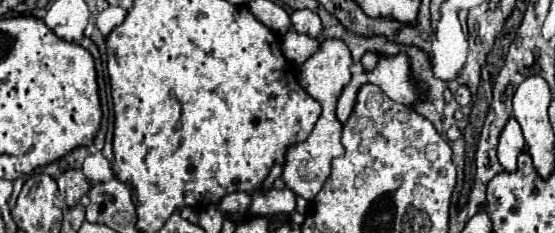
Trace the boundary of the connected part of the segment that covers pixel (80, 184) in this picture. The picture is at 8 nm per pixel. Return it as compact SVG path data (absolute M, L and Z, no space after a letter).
M67 169L59 179L57 179L57 185L59 185L59 191L61 191L61 195L65 197L65 201L67 201L67 205L69 207L75 207L79 201L81 201L81 197L89 191L89 187L91 187L91 183L87 181L87 177L81 173L81 171L77 171L77 169Z

